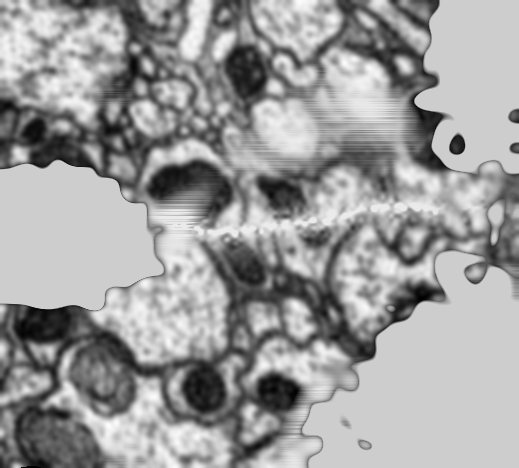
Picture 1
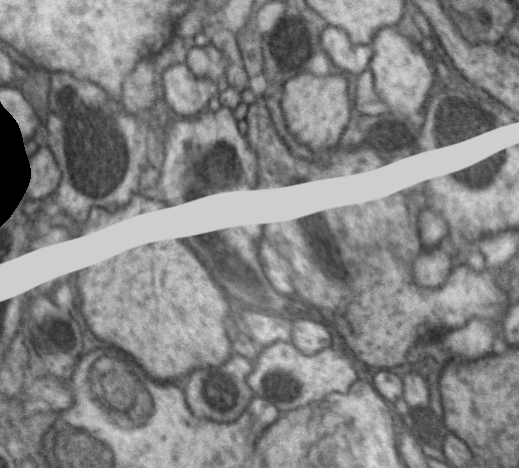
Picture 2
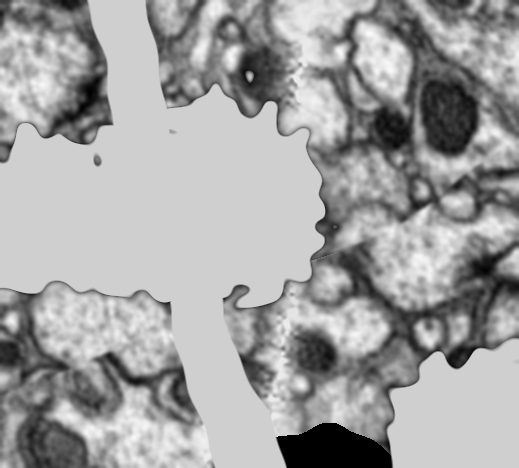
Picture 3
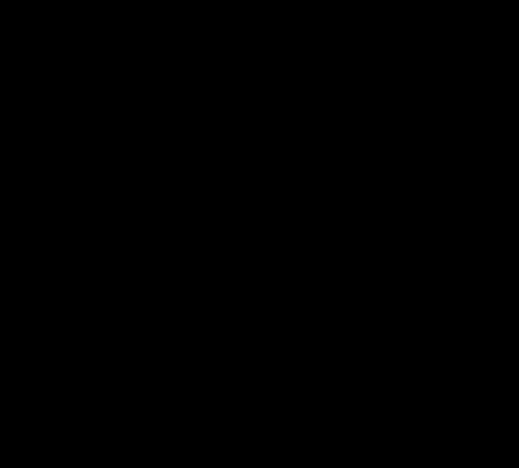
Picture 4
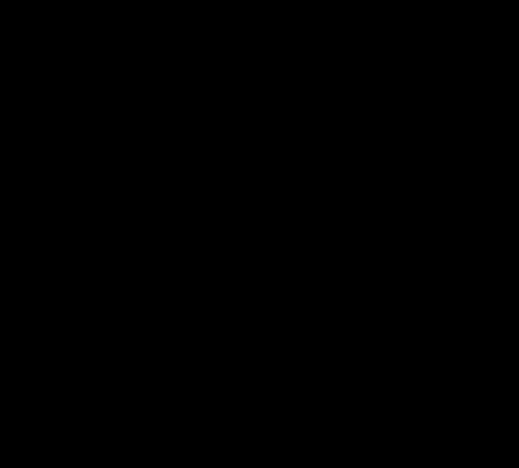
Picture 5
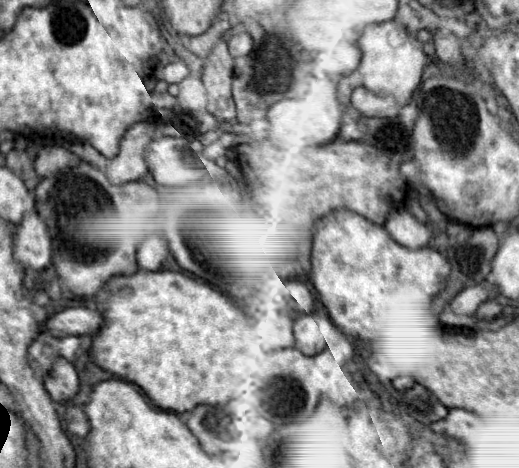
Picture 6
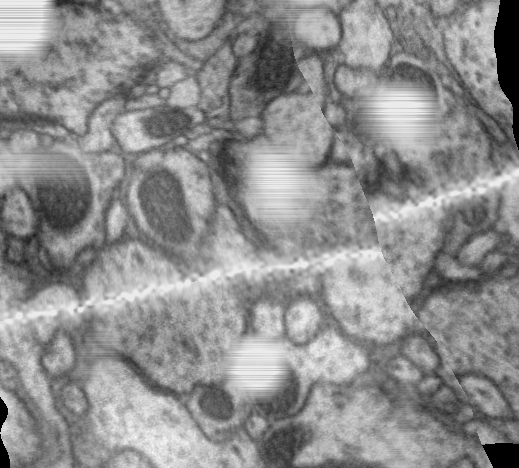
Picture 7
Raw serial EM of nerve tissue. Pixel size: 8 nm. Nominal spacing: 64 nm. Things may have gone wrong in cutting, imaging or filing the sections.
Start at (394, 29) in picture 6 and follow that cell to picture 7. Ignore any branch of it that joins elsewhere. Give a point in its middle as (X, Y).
(367, 35)

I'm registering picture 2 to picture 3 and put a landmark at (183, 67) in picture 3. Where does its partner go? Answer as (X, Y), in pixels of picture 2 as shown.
(219, 19)

